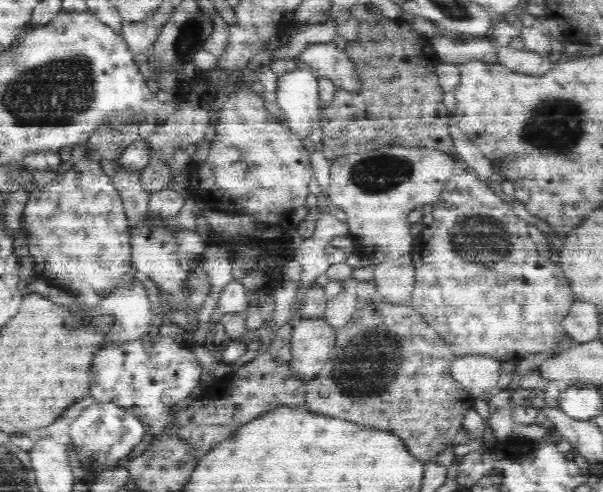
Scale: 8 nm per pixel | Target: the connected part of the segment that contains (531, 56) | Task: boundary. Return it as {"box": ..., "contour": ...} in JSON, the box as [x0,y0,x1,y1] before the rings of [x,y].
{"box":[500,47,554,74],"contour":[[[507,47],[500,51],[500,55],[500,63],[518,73],[543,74],[552,69],[554,65],[548,57],[525,48],[516,50]]]}

